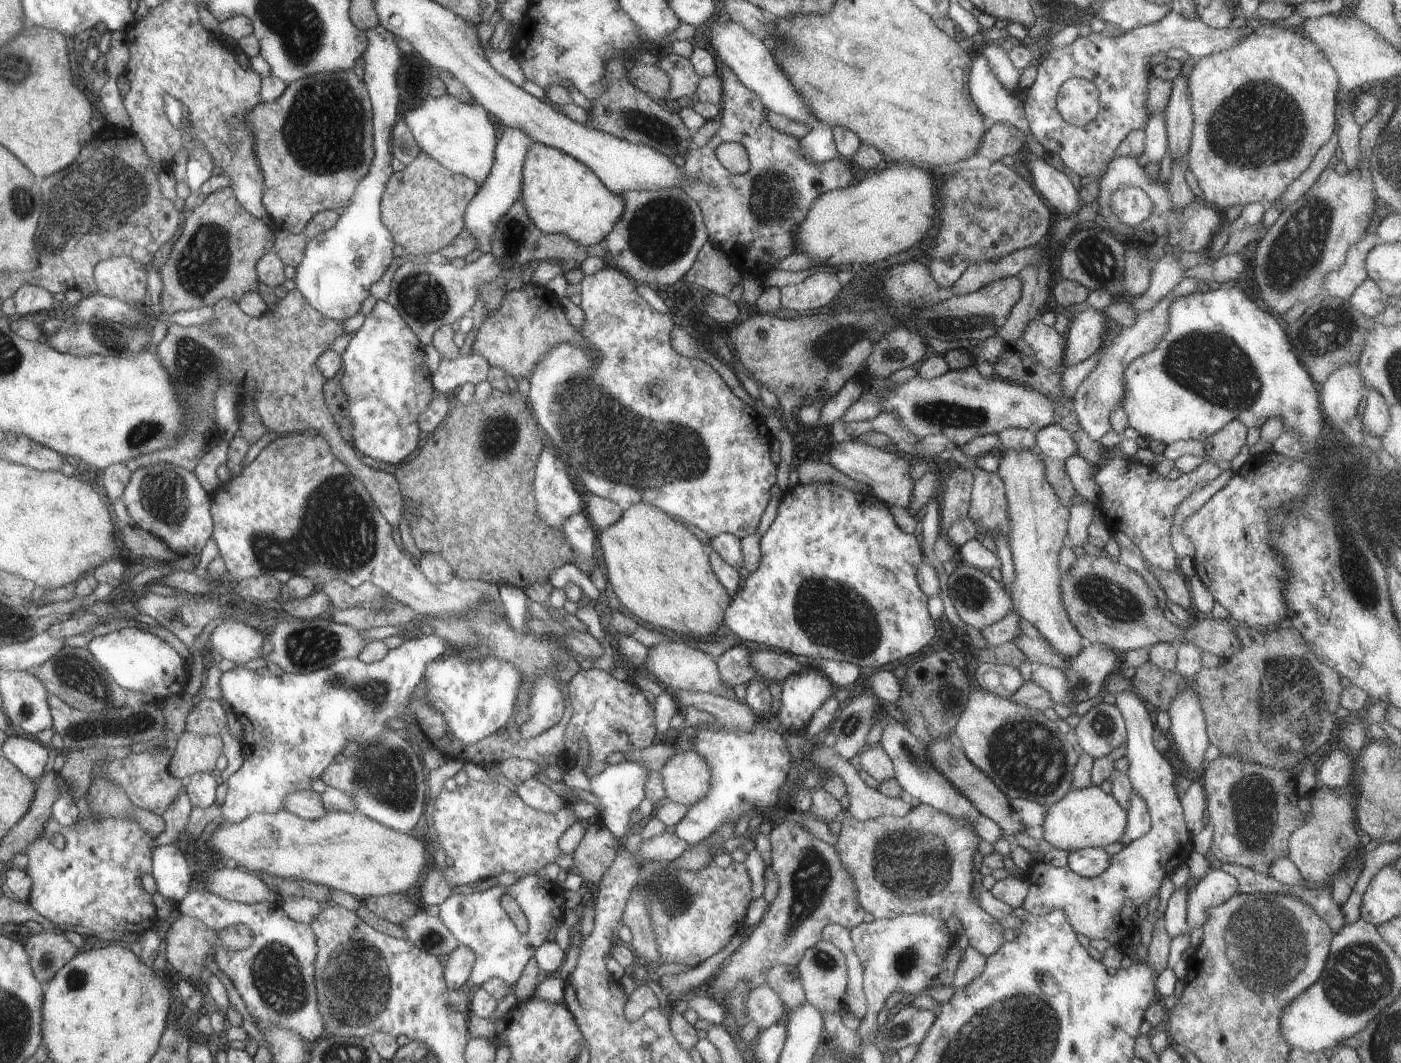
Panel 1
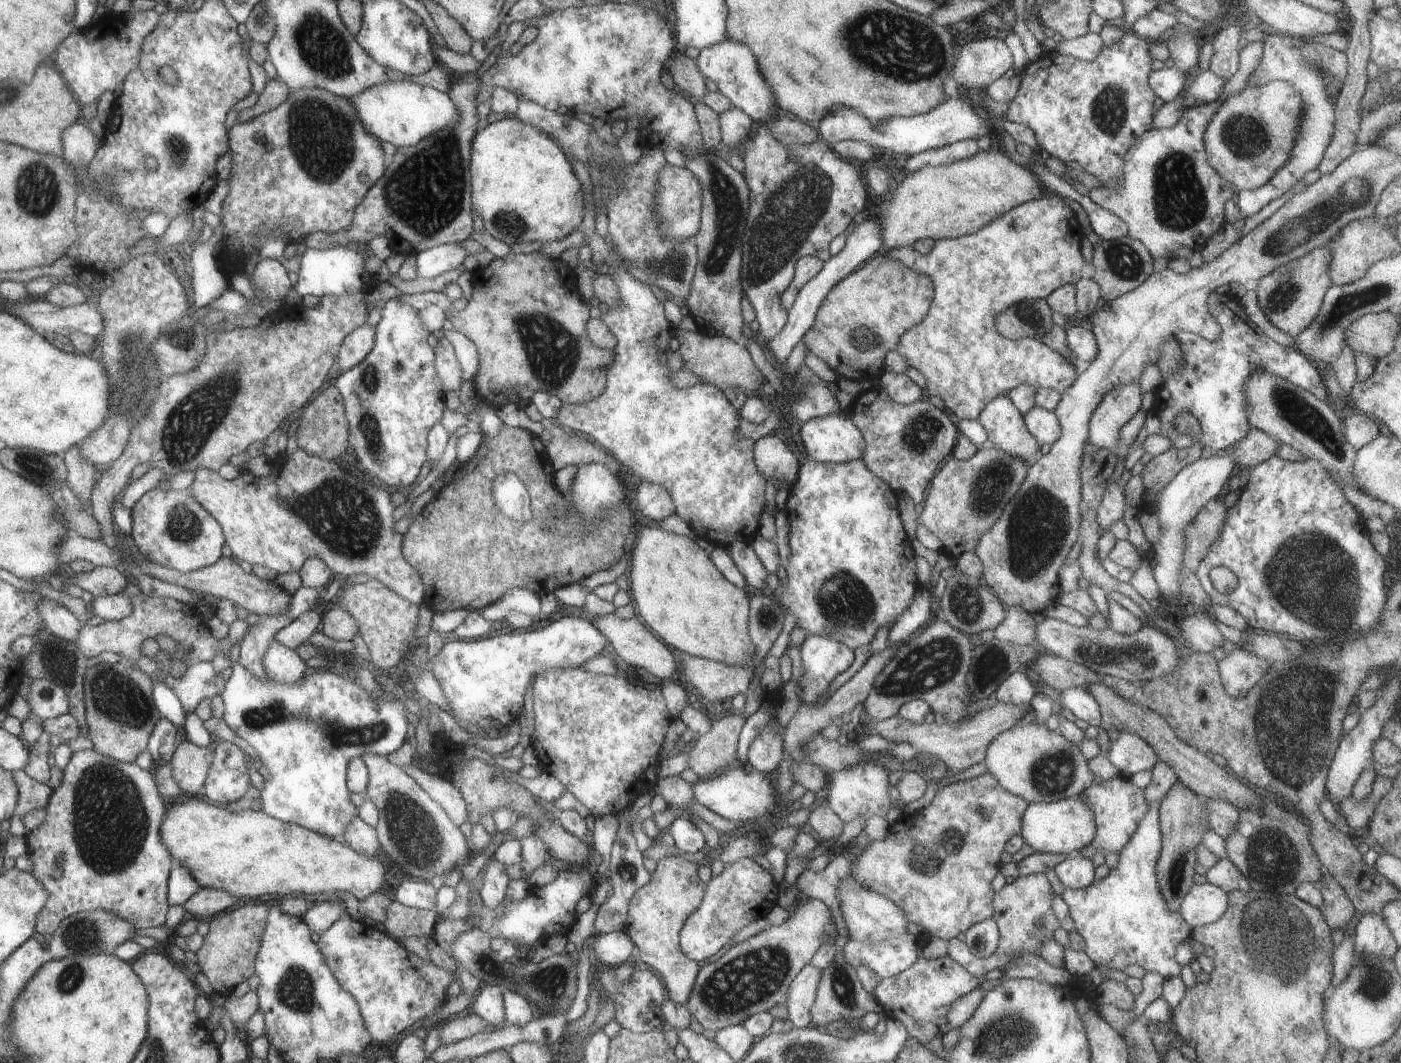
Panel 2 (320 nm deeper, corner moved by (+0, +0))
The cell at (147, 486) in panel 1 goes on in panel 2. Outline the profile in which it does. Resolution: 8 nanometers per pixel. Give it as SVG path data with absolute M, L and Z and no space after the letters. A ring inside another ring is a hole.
M158 486L149 490L131 509L133 529L130 538L146 559L183 573L203 569L220 560L224 529L187 489Z

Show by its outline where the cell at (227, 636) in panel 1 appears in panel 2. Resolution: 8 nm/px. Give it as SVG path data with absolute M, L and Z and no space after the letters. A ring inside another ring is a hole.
M274 639L262 659L268 676L277 683L295 683L303 679L311 669L295 649L282 646Z

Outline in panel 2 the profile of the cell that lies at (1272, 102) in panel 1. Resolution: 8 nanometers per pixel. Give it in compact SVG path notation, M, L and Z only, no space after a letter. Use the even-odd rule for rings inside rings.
M1270 81L1254 88L1246 86L1241 93L1224 101L1206 127L1204 140L1209 163L1233 186L1235 192L1240 189L1258 188L1268 182L1290 158L1295 143L1297 122L1302 113L1302 97L1286 81Z

